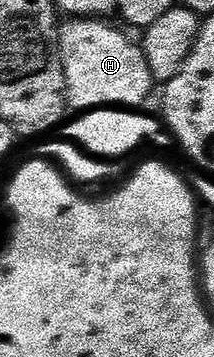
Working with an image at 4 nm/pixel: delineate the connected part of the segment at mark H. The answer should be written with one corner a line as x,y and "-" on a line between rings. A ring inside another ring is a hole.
74,17
69,21
63,22
60,27
58,36
58,50
62,52
62,68
64,69
64,77
66,78
66,102
74,111
80,107
87,107
90,103
110,103
110,99
118,99
118,103
133,103
136,108
141,108
143,102
150,95
150,90
156,87
156,81
152,77
152,73
148,69
148,61
144,57
141,46
137,42
134,43
121,31
118,27
113,27
110,21
102,17

